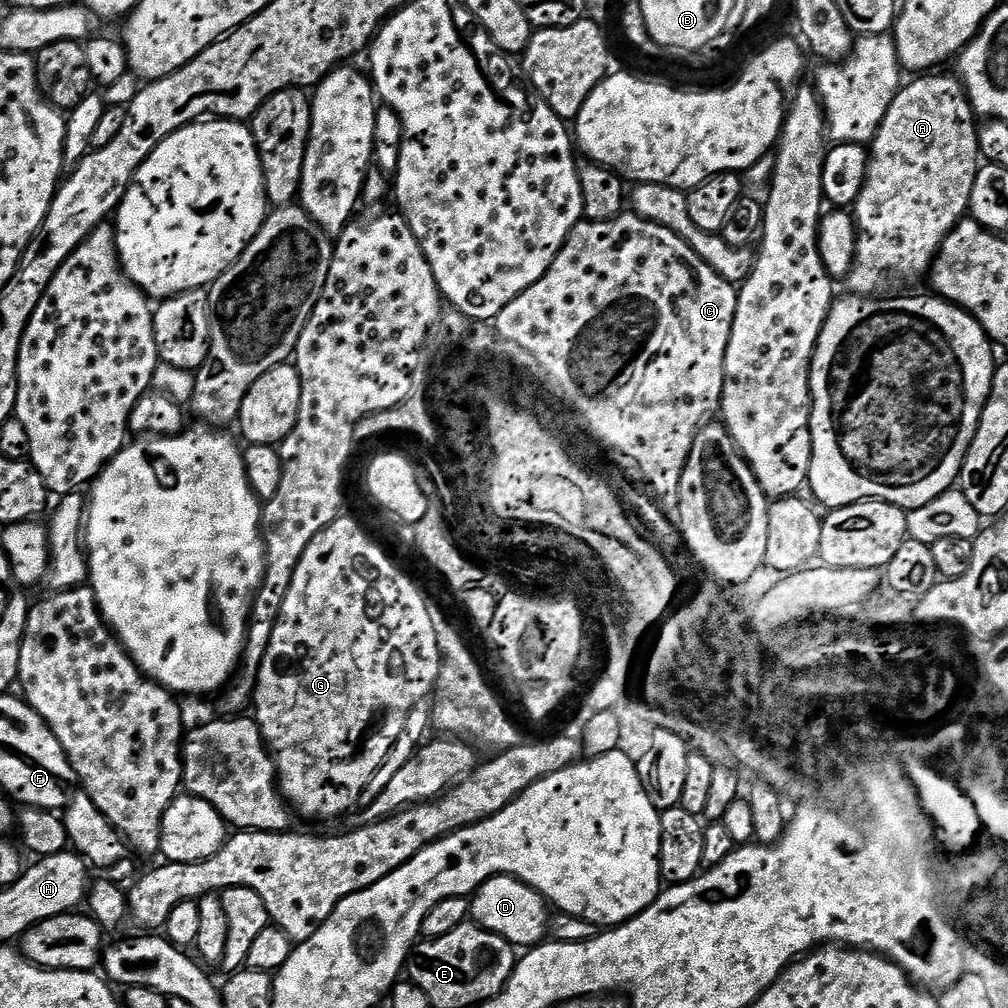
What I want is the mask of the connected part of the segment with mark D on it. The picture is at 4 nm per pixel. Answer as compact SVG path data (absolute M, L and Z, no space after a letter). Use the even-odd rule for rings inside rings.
M491 876L491 878L489 878L488 881L486 881L476 892L473 892L470 897L471 919L475 921L475 923L479 924L481 928L485 928L486 930L490 930L494 934L498 934L502 938L506 938L509 944L515 946L520 950L535 948L537 944L545 943L546 937L550 932L550 915L548 916L548 912L550 913L550 905L548 901L545 900L539 892L535 892L526 882L522 882L520 879L518 879L517 876Z

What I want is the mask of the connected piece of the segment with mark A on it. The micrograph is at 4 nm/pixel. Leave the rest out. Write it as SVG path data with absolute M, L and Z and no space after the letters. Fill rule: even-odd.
M920 74L912 81L905 83L901 87L900 93L890 102L890 110L886 110L886 118L882 118L880 128L876 131L876 136L870 142L870 155L868 158L868 173L864 179L862 190L858 194L854 205L855 224L859 236L856 244L856 257L851 270L846 277L848 284L847 291L853 296L875 297L877 294L884 294L888 287L895 280L916 280L919 276L927 277L936 256L940 252L942 242L954 230L954 226L965 219L969 211L968 203L970 194L974 190L974 178L982 167L982 157L980 154L980 134L978 131L978 117L972 110L972 103L968 100L968 91L964 89L964 81L959 75L936 76L940 74Z

